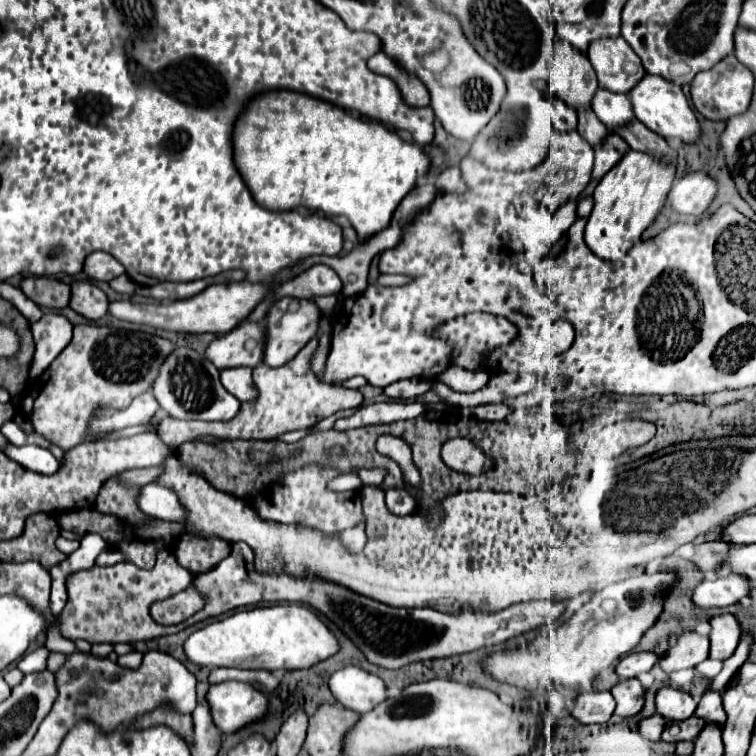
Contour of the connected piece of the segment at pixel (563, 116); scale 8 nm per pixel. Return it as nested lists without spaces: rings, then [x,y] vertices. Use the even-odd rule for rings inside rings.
[[[554,99],[552,107],[554,107],[554,115],[552,115],[554,131],[572,131],[572,129],[576,129],[576,115],[574,115],[574,111],[570,111],[568,105]]]

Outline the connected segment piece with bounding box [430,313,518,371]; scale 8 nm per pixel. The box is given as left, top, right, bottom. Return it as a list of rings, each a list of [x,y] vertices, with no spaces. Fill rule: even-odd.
[[[468,313],[464,317],[450,319],[444,325],[432,329],[430,335],[444,339],[452,345],[452,363],[460,367],[468,367],[468,371],[478,371],[484,367],[490,351],[494,351],[500,345],[508,345],[510,341],[516,339],[518,329],[504,317],[496,317],[490,313]]]

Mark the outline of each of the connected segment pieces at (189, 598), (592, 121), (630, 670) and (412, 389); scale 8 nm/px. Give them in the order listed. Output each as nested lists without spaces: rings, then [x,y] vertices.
[[[190,585],[186,591],[180,591],[164,601],[158,601],[150,607],[152,619],[160,625],[176,625],[180,621],[186,621],[190,615],[202,609],[202,597],[198,591]]]
[[[588,109],[578,111],[578,133],[584,137],[584,141],[588,141],[592,149],[596,149],[596,143],[600,143],[600,139],[604,139],[608,131],[604,123],[600,123],[600,119],[594,115],[594,111]]]
[[[634,651],[634,653],[628,653],[618,665],[616,665],[616,675],[620,679],[630,679],[630,677],[636,677],[640,675],[642,671],[650,671],[652,665],[656,663],[656,655],[654,653],[648,653],[648,651]]]
[[[406,379],[406,381],[396,381],[392,385],[388,385],[384,389],[384,395],[392,397],[392,399],[410,399],[410,397],[418,397],[426,391],[432,389],[430,381],[422,381],[422,379]]]

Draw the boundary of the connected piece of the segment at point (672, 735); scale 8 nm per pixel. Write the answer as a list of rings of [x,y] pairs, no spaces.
[[[692,717],[692,719],[686,719],[684,723],[672,723],[668,721],[668,727],[664,729],[664,735],[662,735],[662,741],[668,741],[668,743],[678,743],[678,741],[694,741],[696,735],[704,729],[706,721],[700,719],[700,717]]]

